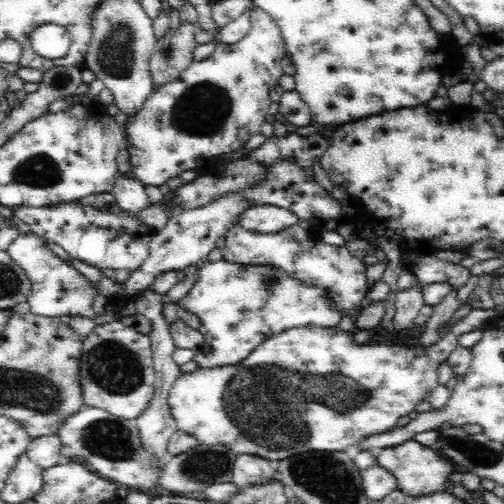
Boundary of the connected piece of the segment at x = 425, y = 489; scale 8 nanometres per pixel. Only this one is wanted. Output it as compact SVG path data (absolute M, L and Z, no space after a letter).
M407 440L398 446L391 446L375 457L376 462L388 469L397 480L397 486L404 492L406 498L417 497L432 491L445 491L445 476L452 471L451 462L437 451L430 450L415 440Z

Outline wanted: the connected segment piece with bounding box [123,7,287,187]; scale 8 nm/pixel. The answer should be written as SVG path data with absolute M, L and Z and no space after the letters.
M251 8L251 29L236 44L218 43L206 59L194 61L178 78L166 84L153 85L140 110L128 116L123 135L132 174L144 185L160 186L180 176L201 159L215 158L224 152L242 148L268 118L271 105L270 89L279 84L284 74L280 60L287 56L278 25L259 8Z

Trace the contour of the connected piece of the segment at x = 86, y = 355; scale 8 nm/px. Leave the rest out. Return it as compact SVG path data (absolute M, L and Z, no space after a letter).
M120 321L110 324L96 325L90 336L83 342L83 354L78 365L78 380L81 388L81 400L84 408L93 407L104 410L112 417L136 419L147 410L154 390L156 390L156 369L154 369L153 349L151 339L146 334L138 334L133 328Z

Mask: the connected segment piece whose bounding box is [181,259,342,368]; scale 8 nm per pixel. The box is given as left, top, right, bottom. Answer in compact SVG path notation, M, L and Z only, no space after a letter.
M224 259L207 262L200 270L198 270L198 278L192 286L190 292L181 301L182 310L188 311L194 314L194 317L198 318L201 326L199 332L204 336L205 344L198 350L194 360L198 363L198 366L204 368L220 368L222 366L238 366L244 358L248 357L260 344L268 341L270 338L276 337L278 334L291 330L291 328L302 328L302 326L313 326L314 328L332 329L340 322L342 317L340 313L330 309L330 303L328 299L324 297L324 291L320 289L306 288L298 281L288 279L286 272L278 271L278 269L270 269L270 267L242 267L238 265L232 265L230 262L226 262Z

